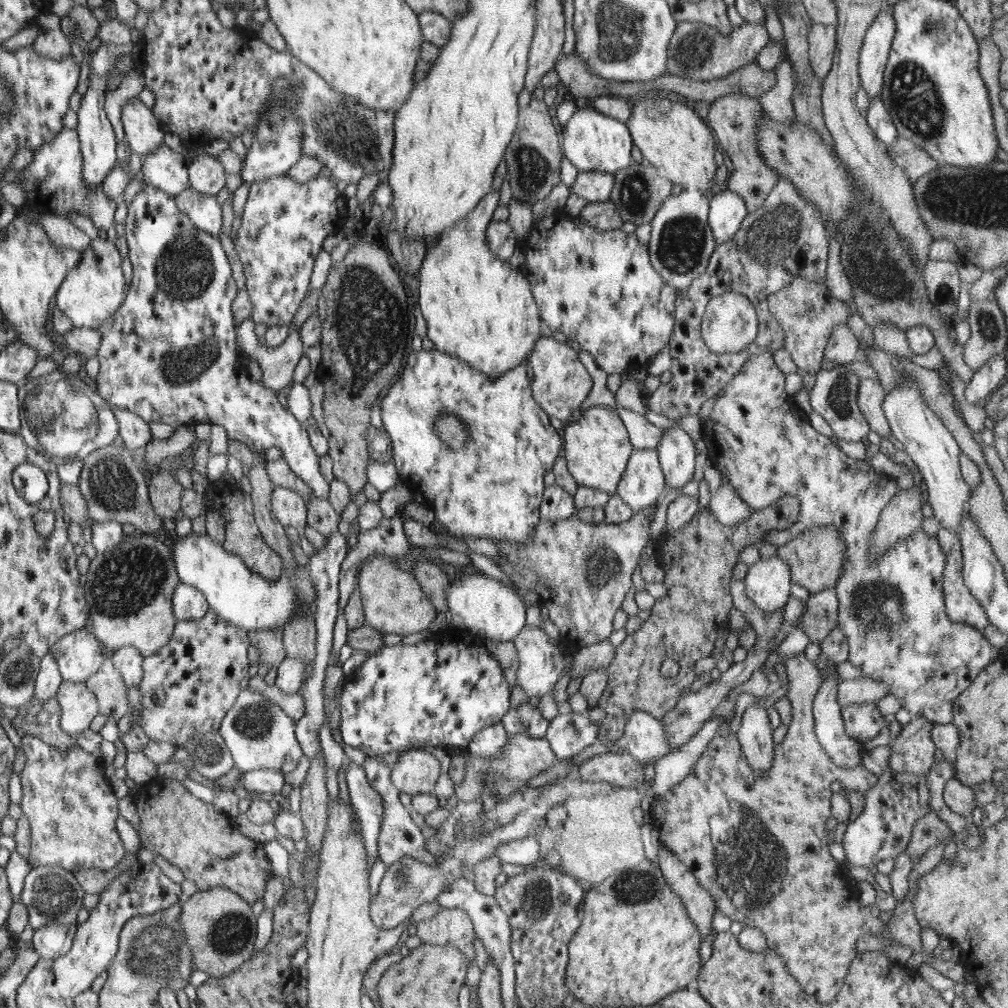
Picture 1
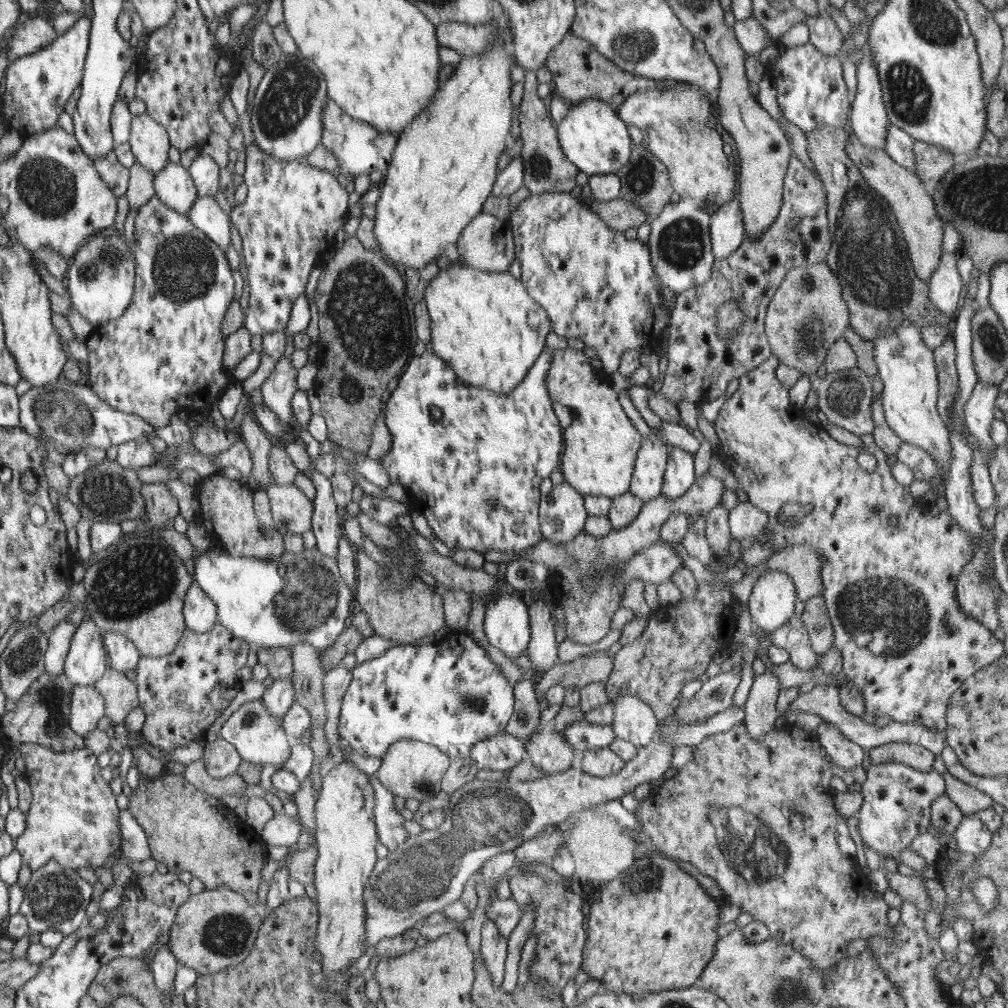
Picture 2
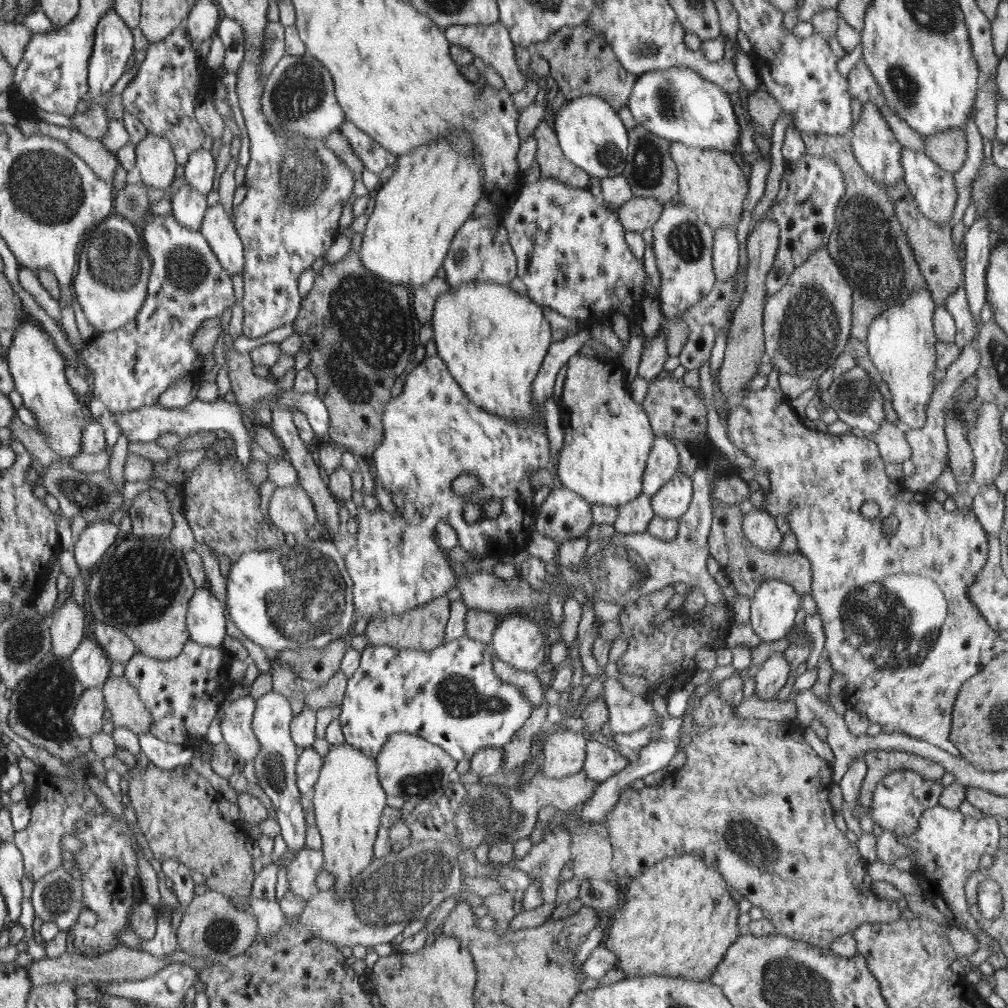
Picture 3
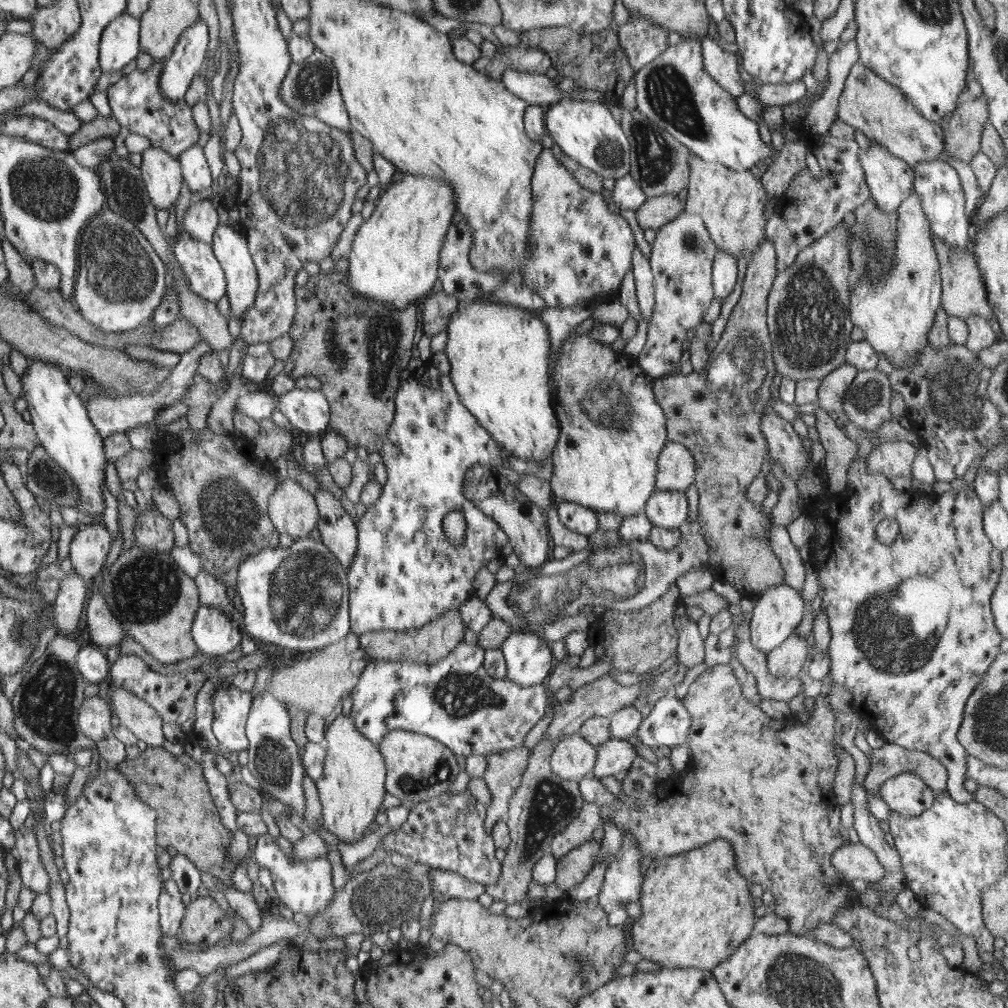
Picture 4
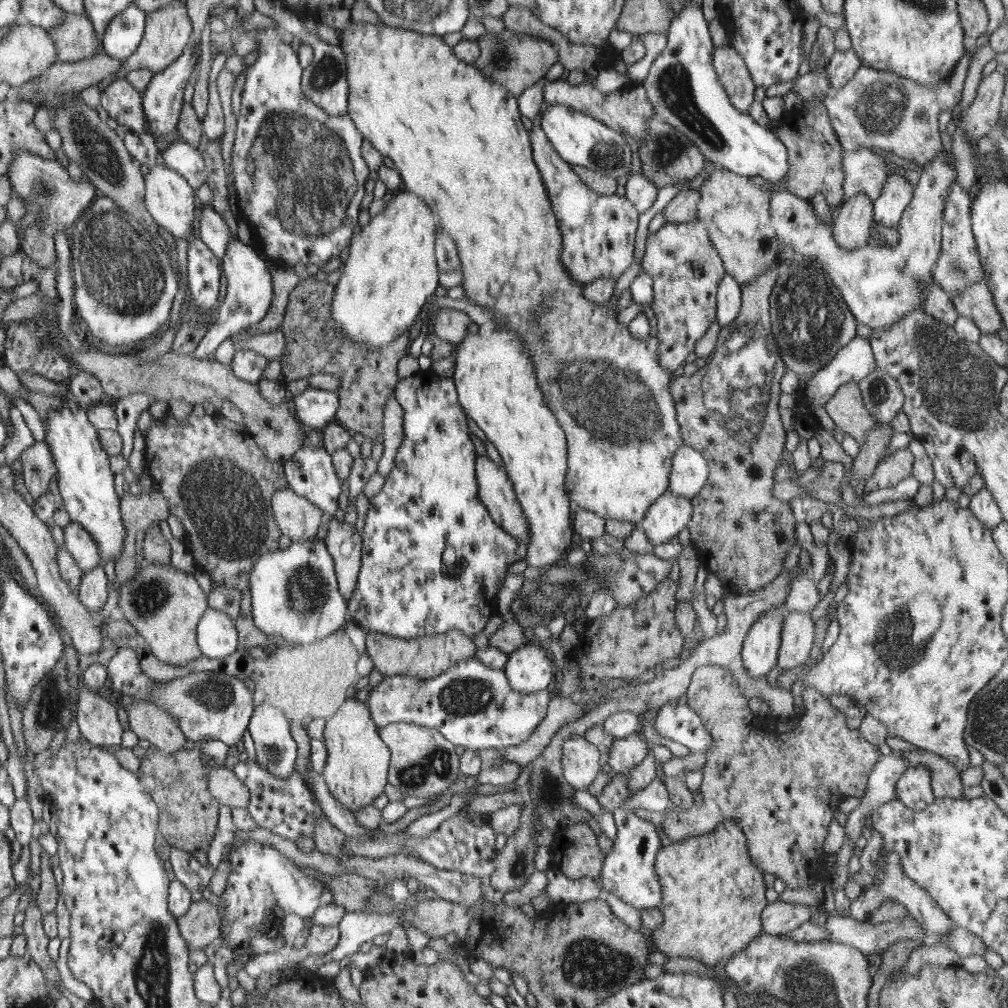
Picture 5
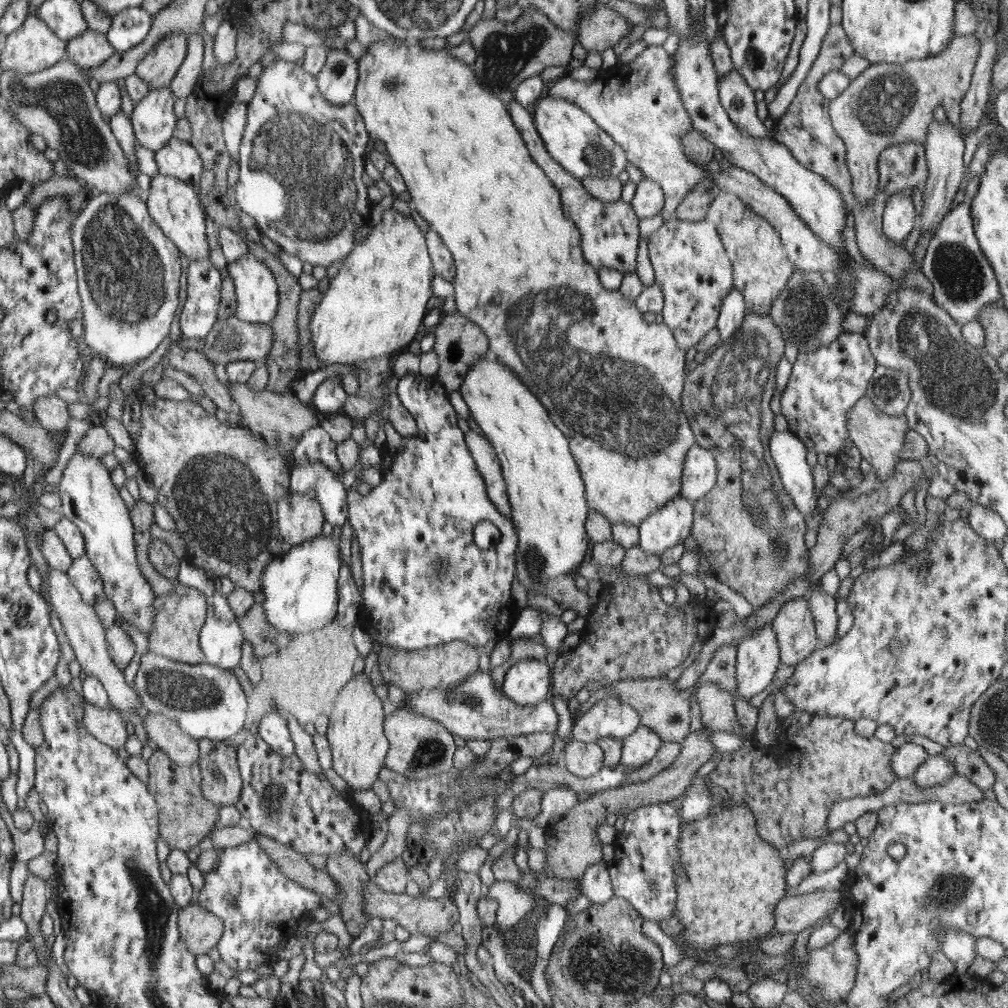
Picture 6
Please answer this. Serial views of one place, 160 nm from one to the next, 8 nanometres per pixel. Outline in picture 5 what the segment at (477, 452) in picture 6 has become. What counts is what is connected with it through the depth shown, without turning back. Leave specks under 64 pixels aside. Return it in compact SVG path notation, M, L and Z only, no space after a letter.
M488 455L477 460L478 497L492 517L522 544L529 542L529 526L518 503L512 481Z

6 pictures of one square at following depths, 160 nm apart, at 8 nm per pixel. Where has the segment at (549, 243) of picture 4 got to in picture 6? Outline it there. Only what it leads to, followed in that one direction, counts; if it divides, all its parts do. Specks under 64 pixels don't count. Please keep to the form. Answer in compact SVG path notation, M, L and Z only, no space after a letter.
M512 99L509 112L513 123L519 129L533 160L545 170L553 184L561 193L561 201L564 205L565 216L574 221L581 231L581 245L585 259L597 270L601 268L615 268L621 273L637 270L637 252L639 247L638 215L634 212L630 202L622 199L612 203L603 203L595 198L576 176L562 168L562 165L554 161L544 146L543 137L537 131L535 120L530 112L515 99Z

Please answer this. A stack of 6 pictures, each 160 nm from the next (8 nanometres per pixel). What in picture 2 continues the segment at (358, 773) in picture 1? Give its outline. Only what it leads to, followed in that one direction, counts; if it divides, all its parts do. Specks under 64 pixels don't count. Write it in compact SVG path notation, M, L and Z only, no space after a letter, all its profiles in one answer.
M206 544L196 550L192 571L194 582L217 604L217 616L220 618L218 622L235 637L242 637L242 640L248 640L252 646L260 648L292 648L306 640L323 653L336 642L340 630L344 628L344 618L352 610L352 590L344 584L338 572L336 557L323 555L318 548L311 552L288 551L286 557L267 561L254 557L230 556L228 553L220 553L219 547Z

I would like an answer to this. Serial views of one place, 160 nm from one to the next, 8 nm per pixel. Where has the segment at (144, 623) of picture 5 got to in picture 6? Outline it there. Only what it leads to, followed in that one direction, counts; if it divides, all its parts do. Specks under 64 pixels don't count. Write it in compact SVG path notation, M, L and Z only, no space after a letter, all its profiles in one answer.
M180 583L173 588L169 594L157 595L153 604L155 610L153 630L148 634L149 650L152 654L166 656L175 661L182 661L186 664L200 664L205 662L205 654L200 646L200 634L204 626L206 614L206 597L202 594L202 606L178 606L176 600L186 594L186 588Z

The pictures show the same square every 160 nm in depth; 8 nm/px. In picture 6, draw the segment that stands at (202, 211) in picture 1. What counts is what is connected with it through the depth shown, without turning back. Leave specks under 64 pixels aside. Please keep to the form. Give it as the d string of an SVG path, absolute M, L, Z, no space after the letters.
M252 254L227 265L237 296L234 316L253 323L271 323L280 306L280 294L272 271Z

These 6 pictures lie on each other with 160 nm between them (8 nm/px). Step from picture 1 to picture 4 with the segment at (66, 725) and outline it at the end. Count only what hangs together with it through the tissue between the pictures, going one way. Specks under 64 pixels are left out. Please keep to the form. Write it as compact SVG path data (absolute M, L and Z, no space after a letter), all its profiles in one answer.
M98 696L85 698L79 710L80 730L95 742L100 742L112 734L110 708L106 700Z

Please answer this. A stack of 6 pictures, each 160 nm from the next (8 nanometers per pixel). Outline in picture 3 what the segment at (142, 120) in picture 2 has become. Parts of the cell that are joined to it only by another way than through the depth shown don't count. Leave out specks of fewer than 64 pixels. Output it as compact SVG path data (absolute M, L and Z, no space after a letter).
M147 132L135 145L137 168L140 170L141 182L166 191L174 180L176 160L170 148L171 141L164 136Z

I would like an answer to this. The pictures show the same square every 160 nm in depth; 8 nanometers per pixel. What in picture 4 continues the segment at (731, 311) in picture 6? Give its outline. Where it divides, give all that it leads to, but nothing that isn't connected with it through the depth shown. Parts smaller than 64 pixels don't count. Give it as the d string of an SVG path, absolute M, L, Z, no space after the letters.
M718 250L713 262L713 293L715 298L724 303L734 292L738 278L737 260L727 252Z

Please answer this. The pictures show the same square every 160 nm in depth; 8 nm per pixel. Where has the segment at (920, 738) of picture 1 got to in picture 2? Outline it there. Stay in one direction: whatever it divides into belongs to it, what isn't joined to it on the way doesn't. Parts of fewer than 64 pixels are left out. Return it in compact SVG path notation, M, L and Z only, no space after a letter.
M894 741L869 749L871 764L902 763L922 772L932 770L935 754L920 744Z

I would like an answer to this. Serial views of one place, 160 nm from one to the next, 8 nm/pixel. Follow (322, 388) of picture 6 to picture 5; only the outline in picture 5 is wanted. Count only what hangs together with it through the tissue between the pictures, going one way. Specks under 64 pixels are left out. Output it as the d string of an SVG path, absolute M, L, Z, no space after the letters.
M307 388L296 397L288 397L294 416L307 430L322 430L336 420L338 394L318 388Z

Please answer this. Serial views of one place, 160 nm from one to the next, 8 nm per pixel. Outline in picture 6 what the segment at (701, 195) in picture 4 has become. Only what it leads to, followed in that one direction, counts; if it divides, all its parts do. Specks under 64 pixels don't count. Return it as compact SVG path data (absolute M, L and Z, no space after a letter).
M720 189L718 196L708 207L706 220L716 225L718 234L728 253L733 266L733 286L742 294L745 305L752 312L767 315L774 300L784 292L790 276L797 269L795 264L788 258L786 249L783 247L780 233L756 211L740 200L733 192Z

